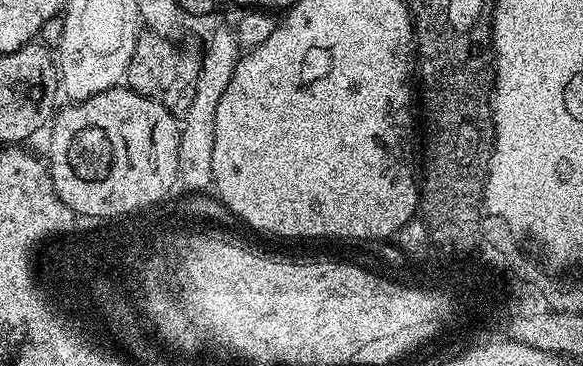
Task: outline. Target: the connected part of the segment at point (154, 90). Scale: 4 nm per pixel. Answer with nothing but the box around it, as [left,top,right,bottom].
[127,30,201,118]

